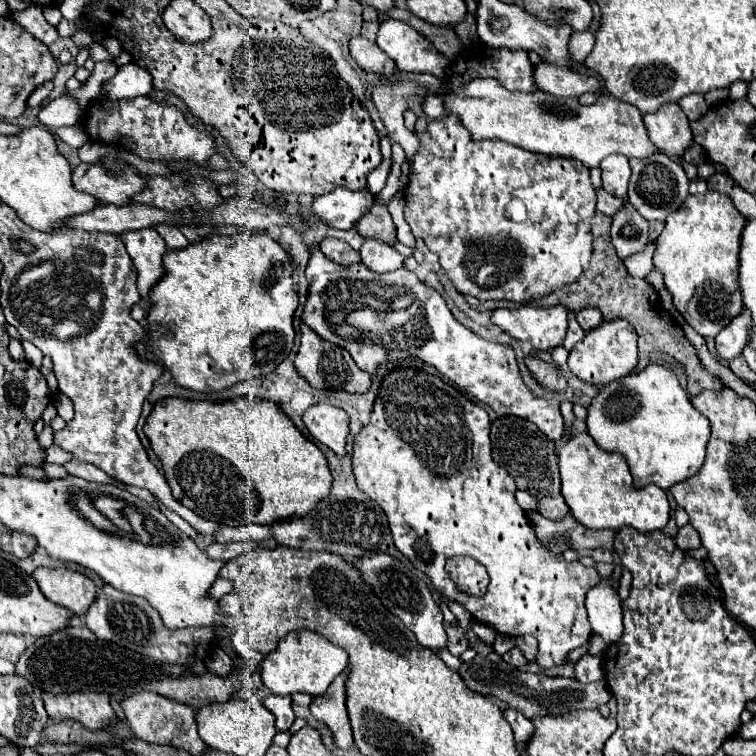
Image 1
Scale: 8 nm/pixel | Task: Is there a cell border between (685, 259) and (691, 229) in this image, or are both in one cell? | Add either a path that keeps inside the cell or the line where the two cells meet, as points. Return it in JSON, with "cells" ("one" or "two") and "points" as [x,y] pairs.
{"cells":"one","points":[[695,244]]}

